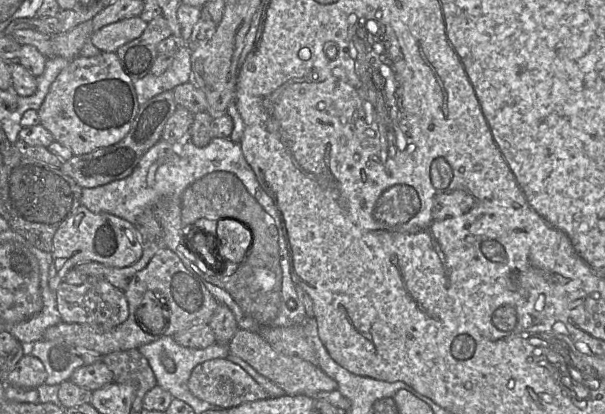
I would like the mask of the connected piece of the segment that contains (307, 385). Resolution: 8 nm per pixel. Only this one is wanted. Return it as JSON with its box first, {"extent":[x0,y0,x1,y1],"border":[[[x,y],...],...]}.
{"extent":[228,328,338,397],"border":[[[239,328],[228,343],[228,346],[231,354],[241,358],[252,366],[259,374],[275,383],[283,389],[286,395],[304,395],[312,397],[317,392],[329,392],[338,389],[337,382],[325,374],[318,366],[297,356],[287,356],[277,352],[257,332]]]}

